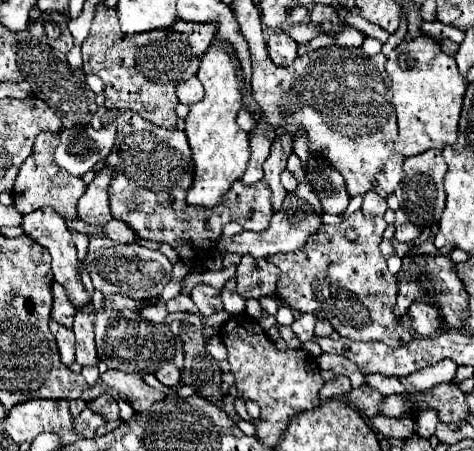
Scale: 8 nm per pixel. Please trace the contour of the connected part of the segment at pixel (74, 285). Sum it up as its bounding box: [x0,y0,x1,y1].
[21,208,89,310]

